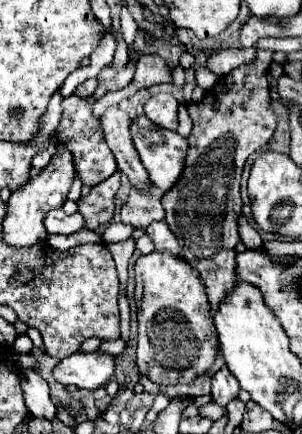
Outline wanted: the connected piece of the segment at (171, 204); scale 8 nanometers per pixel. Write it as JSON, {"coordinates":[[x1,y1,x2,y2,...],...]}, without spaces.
{"coordinates":[[261,49,257,51,257,61,251,65,241,65,239,69,231,71,229,75,221,77,213,89,205,93,199,103,189,103,187,111,193,119,193,131,189,135,189,153,185,159,185,171,177,185,163,195,163,209,165,209,165,223,177,237,181,245,181,257,199,271,205,291,211,303,211,317,215,315,219,303,229,295,235,285,235,245,239,243,239,227,237,227,237,213,241,211,241,195,239,195,239,181,243,173,243,165,251,153,267,145,273,137,277,127,277,115,271,111,269,103,269,83,267,83,267,69,273,61,273,51]]}

